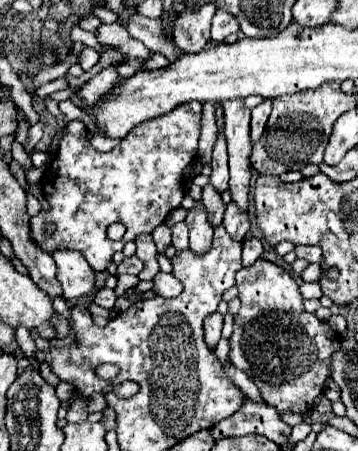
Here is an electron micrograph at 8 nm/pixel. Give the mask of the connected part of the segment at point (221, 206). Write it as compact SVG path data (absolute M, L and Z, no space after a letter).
M208 182L202 188L202 204L208 210L208 218L212 226L220 226L222 224L222 216L226 210L226 204L222 202L222 194L216 192L216 188L212 188L212 182Z

